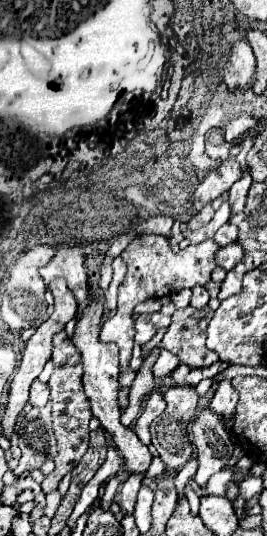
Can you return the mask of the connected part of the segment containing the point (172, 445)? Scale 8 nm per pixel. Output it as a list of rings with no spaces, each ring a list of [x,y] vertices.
[[[176,386],[168,388],[164,392],[166,400],[166,410],[154,424],[150,424],[150,434],[152,434],[152,444],[158,450],[158,456],[166,464],[168,470],[180,470],[190,458],[192,458],[192,442],[190,442],[190,424],[196,416],[196,404],[198,404],[198,394],[194,386]]]

